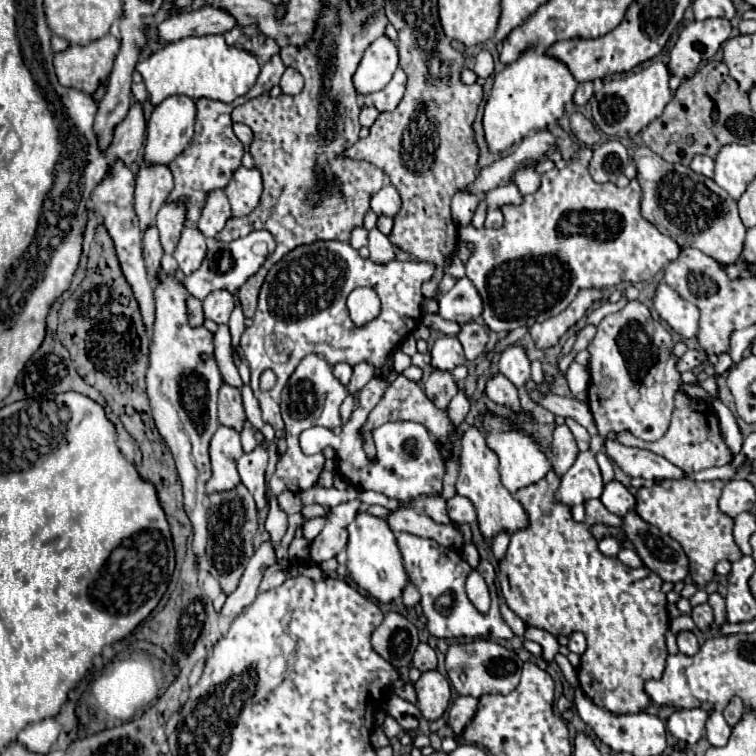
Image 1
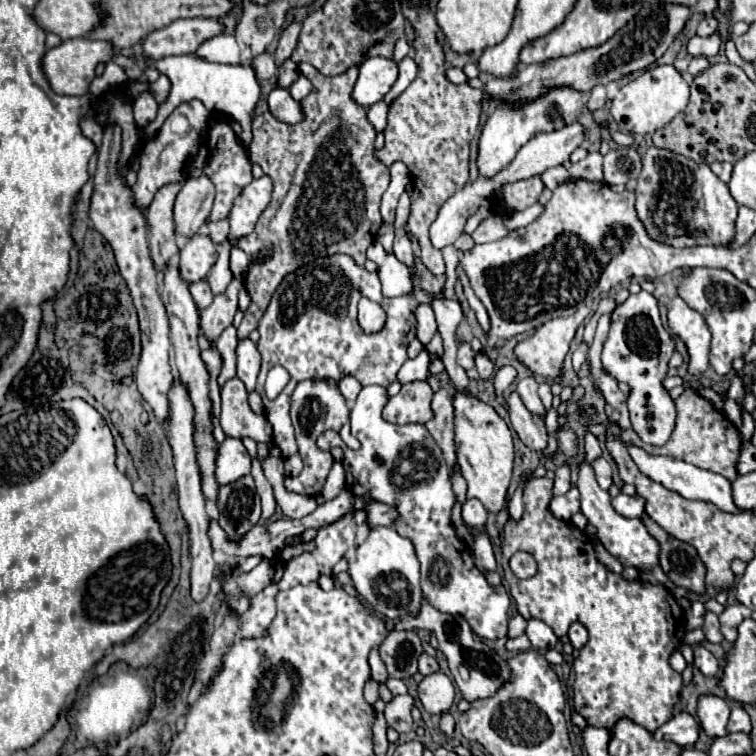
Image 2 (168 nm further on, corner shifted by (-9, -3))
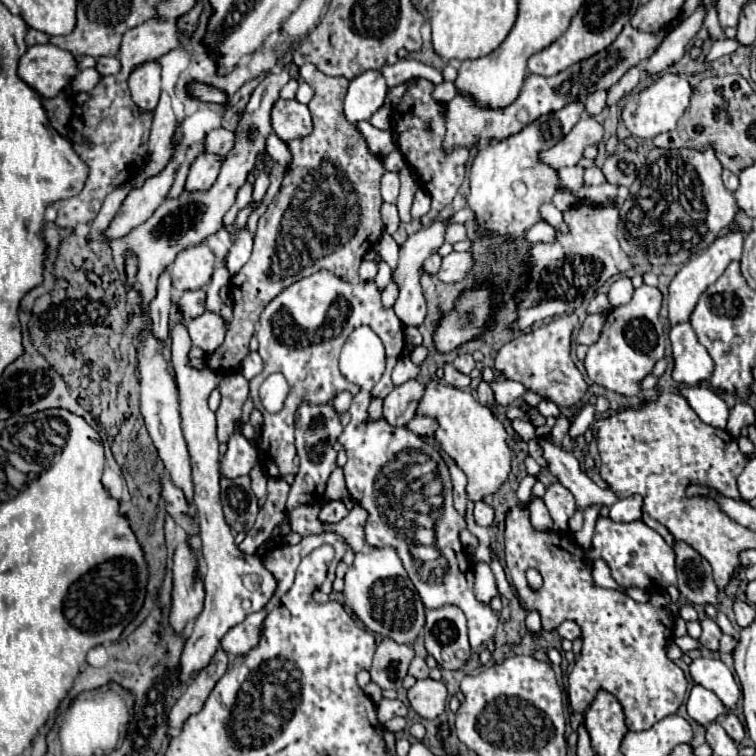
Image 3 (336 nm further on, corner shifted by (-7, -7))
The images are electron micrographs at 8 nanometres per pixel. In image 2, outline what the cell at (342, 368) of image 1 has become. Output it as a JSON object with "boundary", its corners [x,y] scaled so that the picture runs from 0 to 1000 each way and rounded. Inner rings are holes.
{"boundary":[[[456,497],[456,500],[448,505],[448,516],[451,516],[451,521],[456,524],[459,534],[464,537],[464,534],[470,532],[472,521],[478,519],[478,508],[475,508],[475,503],[467,500],[467,497]]]}

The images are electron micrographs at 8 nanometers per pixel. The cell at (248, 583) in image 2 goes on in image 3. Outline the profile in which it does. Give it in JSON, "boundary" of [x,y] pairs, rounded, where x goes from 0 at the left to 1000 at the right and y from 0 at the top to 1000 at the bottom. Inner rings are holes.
{"boundary":[[[237,415],[237,429],[226,439],[226,479],[231,484],[237,529],[239,529],[239,566],[242,566],[242,577],[247,582],[247,593],[255,611],[255,638],[258,638],[255,664],[263,680],[266,735],[269,735],[269,749],[271,749],[271,754],[266,754],[266,765],[271,772],[271,804],[261,815],[255,839],[247,844],[239,862],[237,899],[242,905],[253,902],[255,894],[279,876],[300,833],[316,825],[324,815],[345,807],[366,778],[366,767],[348,749],[343,735],[319,733],[319,728],[308,717],[308,704],[295,685],[295,675],[290,664],[290,585],[284,577],[284,545],[279,545],[274,537],[274,526],[279,516],[290,511],[292,495],[276,487],[269,487],[269,489],[250,487],[247,468],[253,463],[253,450],[250,450],[245,429],[247,429],[245,421]]]}

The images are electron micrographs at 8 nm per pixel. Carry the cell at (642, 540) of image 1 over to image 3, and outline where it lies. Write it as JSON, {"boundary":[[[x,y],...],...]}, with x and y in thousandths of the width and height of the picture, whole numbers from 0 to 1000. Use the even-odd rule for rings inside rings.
{"boundary":[[[851,680],[851,690],[858,698],[869,701],[890,722],[890,728],[896,733],[896,762],[898,762],[896,778],[898,778],[901,788],[914,799],[951,802],[951,778],[943,770],[938,743],[925,730],[919,730],[911,720],[893,714],[890,706],[877,693],[864,688],[861,683]]]}

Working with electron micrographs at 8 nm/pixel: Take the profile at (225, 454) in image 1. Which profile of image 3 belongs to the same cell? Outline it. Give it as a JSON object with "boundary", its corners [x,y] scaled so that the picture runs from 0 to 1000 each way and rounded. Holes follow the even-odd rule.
{"boundary":[[[317,557],[311,561],[311,569],[303,585],[300,585],[300,598],[292,608],[292,624],[300,632],[313,632],[321,627],[329,627],[335,616],[340,616],[343,606],[340,606],[340,593],[332,590],[321,577],[315,565]]]}

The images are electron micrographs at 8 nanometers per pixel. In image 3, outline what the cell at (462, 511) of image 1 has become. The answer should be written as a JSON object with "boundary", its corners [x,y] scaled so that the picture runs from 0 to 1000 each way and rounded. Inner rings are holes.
{"boundary":[[[634,661],[634,664],[628,664],[628,690],[634,693],[634,696],[649,696],[649,690],[652,690],[652,685],[655,685],[655,677],[652,677],[652,672],[644,667],[644,664],[639,664],[639,661]]]}

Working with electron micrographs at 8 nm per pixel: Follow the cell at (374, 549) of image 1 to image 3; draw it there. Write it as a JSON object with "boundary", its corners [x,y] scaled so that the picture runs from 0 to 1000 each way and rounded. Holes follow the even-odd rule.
{"boundary":[[[488,725],[485,730],[475,730],[470,733],[470,743],[467,743],[467,754],[459,754],[456,759],[456,778],[454,778],[454,788],[456,788],[456,799],[467,807],[467,812],[483,825],[483,831],[488,831],[496,839],[504,839],[507,844],[517,844],[528,852],[546,852],[549,844],[554,841],[554,836],[562,828],[562,804],[560,796],[546,775],[546,770],[541,767],[528,735],[522,733],[520,725]]]}

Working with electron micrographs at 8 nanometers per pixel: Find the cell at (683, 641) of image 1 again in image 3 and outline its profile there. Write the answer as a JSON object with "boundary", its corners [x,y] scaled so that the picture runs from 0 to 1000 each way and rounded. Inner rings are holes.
{"boundary":[[[927,868],[911,878],[911,892],[917,902],[943,913],[948,923],[956,929],[962,942],[972,942],[975,926],[980,921],[978,905],[972,902],[967,886],[943,868]]]}

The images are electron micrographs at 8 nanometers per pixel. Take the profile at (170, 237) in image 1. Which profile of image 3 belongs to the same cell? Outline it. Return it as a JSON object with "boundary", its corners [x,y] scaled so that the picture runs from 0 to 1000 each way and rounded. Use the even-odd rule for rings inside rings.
{"boundary":[[[269,201],[255,214],[255,220],[250,225],[250,235],[247,235],[245,251],[250,251],[250,254],[255,254],[255,251],[274,251],[284,241],[292,217],[295,217],[295,206]]]}

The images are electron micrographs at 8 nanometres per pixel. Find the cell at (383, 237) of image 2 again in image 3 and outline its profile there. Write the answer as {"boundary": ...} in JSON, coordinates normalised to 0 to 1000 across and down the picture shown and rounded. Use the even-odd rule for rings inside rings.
{"boundary":[[[504,347],[504,349],[501,349],[499,368],[496,368],[496,376],[499,376],[501,386],[507,386],[507,384],[509,384],[509,378],[515,376],[515,370],[517,370],[517,354],[509,354],[509,347]]]}

